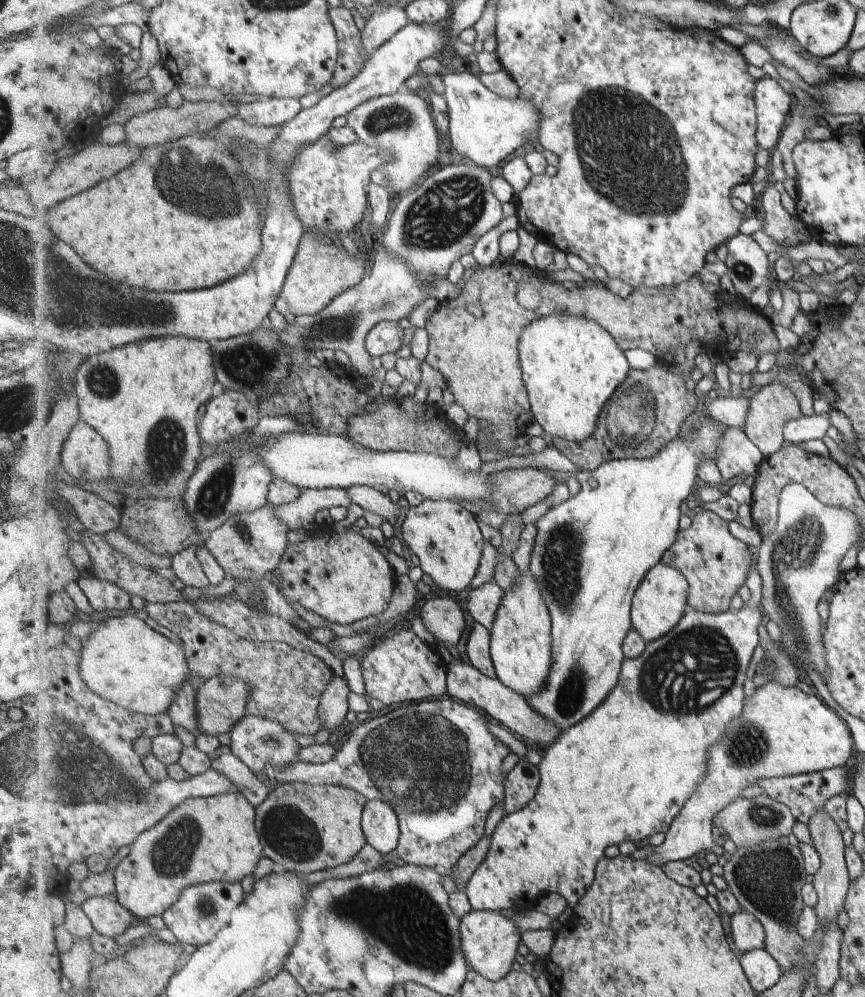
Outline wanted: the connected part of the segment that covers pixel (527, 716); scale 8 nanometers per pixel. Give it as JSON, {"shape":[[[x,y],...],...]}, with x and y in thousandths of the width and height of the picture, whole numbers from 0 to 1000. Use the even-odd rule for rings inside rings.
{"shape":[[[526,662],[517,667],[518,696],[521,699],[558,712],[568,723],[572,722],[579,725],[594,735],[607,740],[607,742],[613,742],[621,746],[630,746],[631,744],[637,747],[647,738],[646,730],[623,717],[617,710],[614,710],[607,698],[582,686],[579,681],[568,681],[566,678],[561,678],[545,664],[538,666],[538,664]]]}

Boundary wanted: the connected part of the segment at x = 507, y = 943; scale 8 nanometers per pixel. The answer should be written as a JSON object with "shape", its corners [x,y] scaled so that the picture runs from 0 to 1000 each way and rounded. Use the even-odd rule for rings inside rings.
{"shape":[[[545,914],[533,922],[534,952],[545,972],[569,984],[588,978],[601,966],[600,947],[603,935],[586,919],[577,914]]]}

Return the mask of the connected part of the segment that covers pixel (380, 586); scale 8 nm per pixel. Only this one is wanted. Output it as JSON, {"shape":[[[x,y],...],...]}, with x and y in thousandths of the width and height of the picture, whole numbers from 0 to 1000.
{"shape":[[[410,530],[401,531],[393,536],[380,534],[376,538],[356,539],[343,546],[334,547],[319,575],[320,584],[334,602],[342,602],[353,611],[362,613],[380,624],[395,627],[408,626],[427,618],[438,619],[454,598],[458,579],[450,562],[434,550],[434,545],[413,536]]]}

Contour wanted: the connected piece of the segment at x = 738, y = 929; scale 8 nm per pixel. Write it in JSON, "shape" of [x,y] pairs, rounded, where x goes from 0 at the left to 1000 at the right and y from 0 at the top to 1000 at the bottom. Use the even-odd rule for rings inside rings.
{"shape":[[[864,914],[845,921],[846,943],[858,956],[886,951],[886,933],[882,926]]]}

